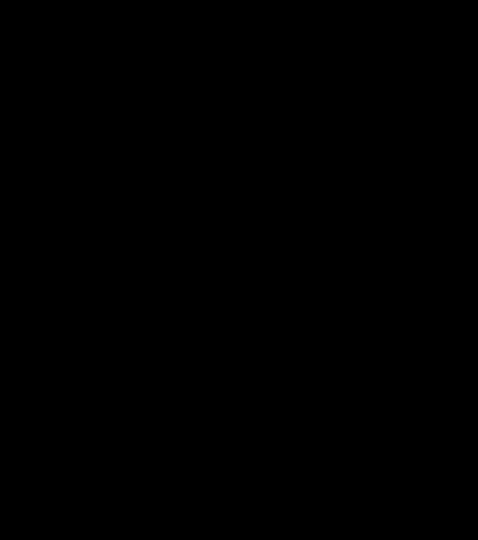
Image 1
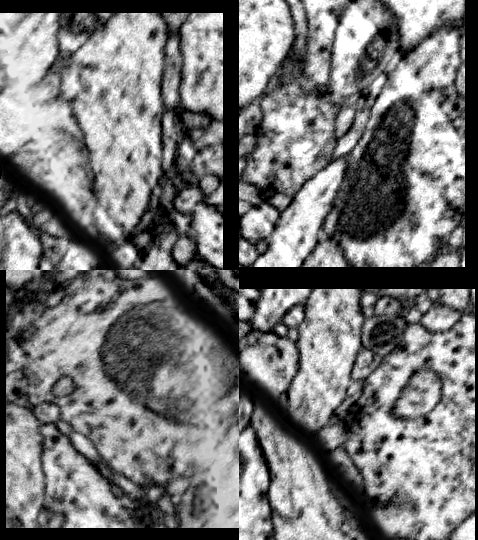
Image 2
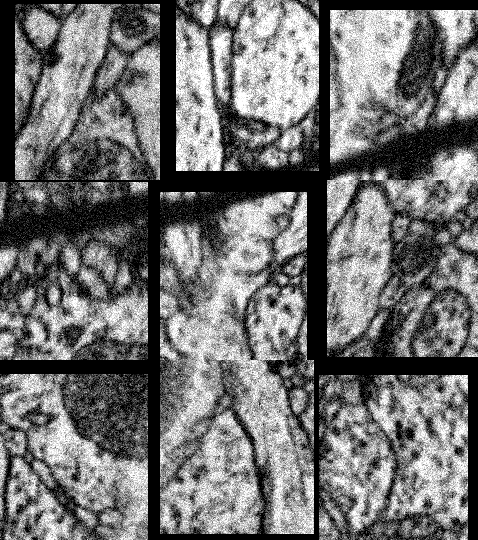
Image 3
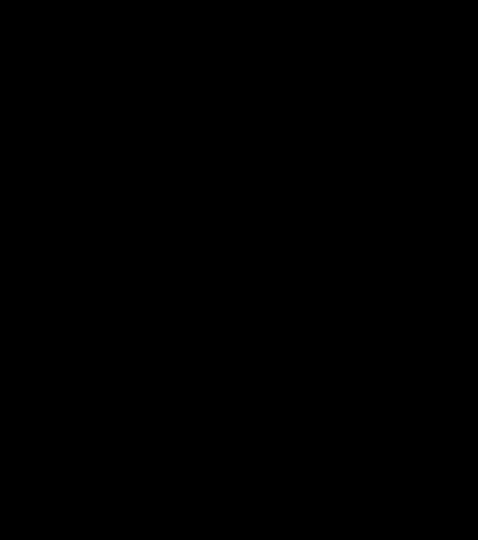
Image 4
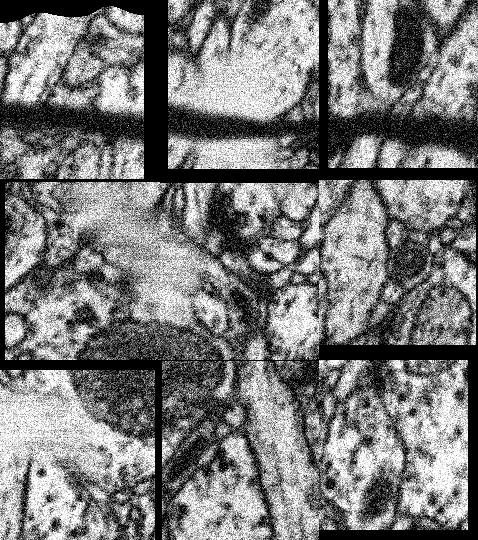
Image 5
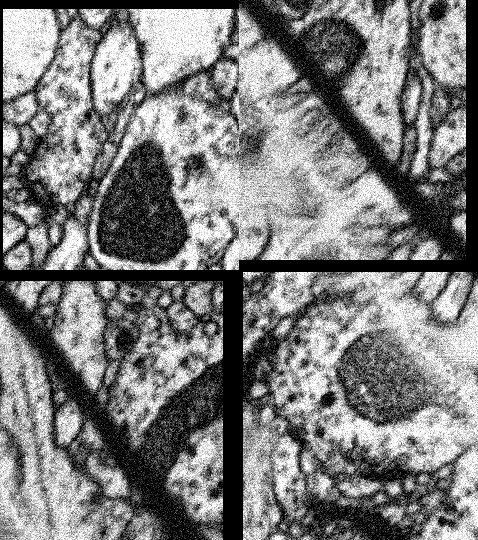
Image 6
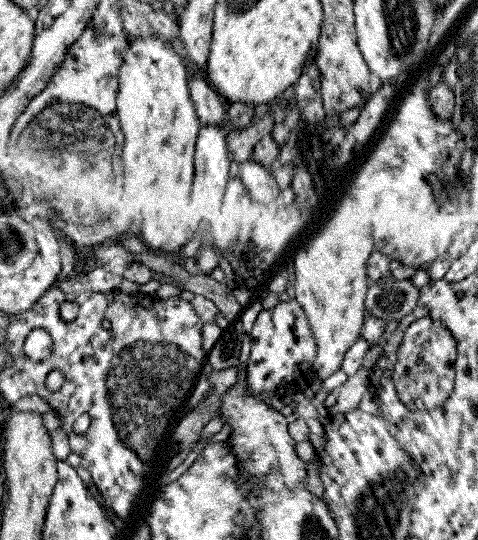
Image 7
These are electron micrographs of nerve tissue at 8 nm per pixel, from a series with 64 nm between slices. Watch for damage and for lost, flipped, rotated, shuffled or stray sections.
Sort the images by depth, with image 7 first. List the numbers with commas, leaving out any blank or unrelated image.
7, 5, 3, 2, 6

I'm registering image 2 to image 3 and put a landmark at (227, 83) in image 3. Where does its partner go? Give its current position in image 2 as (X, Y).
(174, 71)

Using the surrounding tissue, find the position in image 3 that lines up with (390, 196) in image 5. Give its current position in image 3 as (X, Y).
(398, 187)

